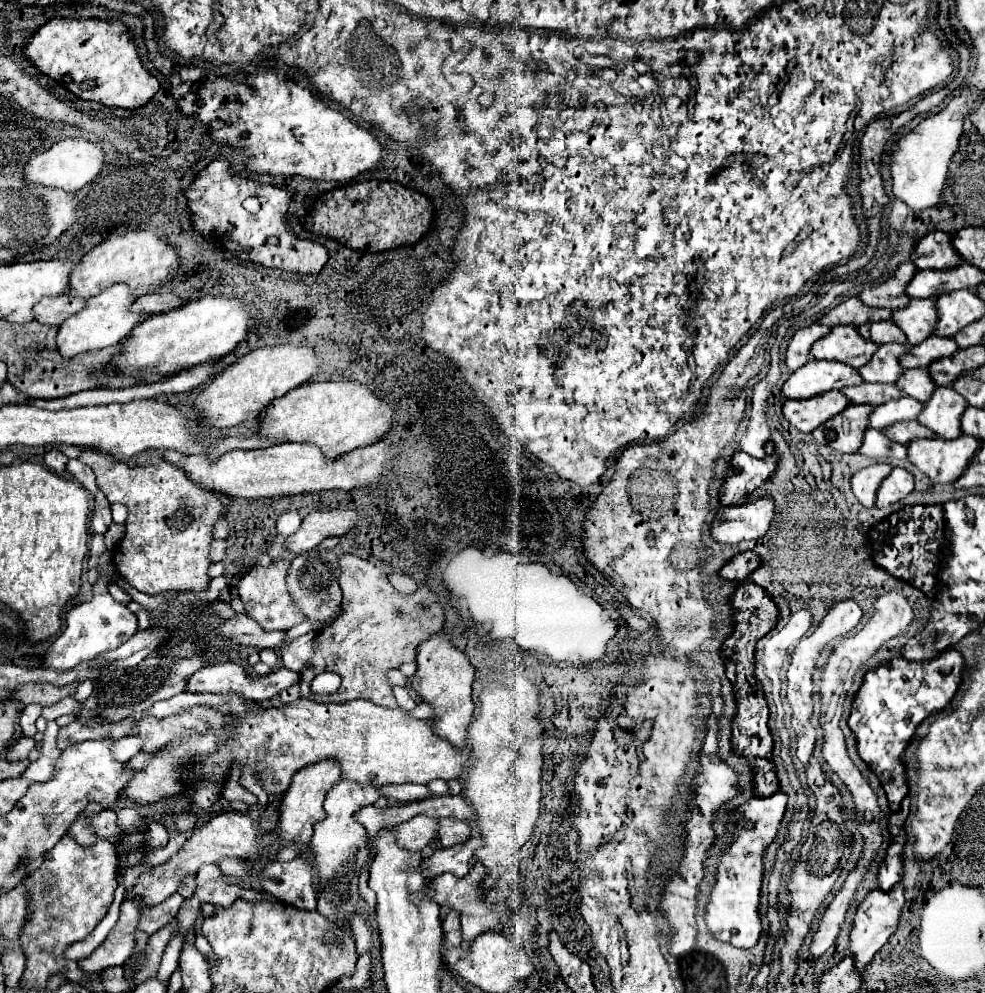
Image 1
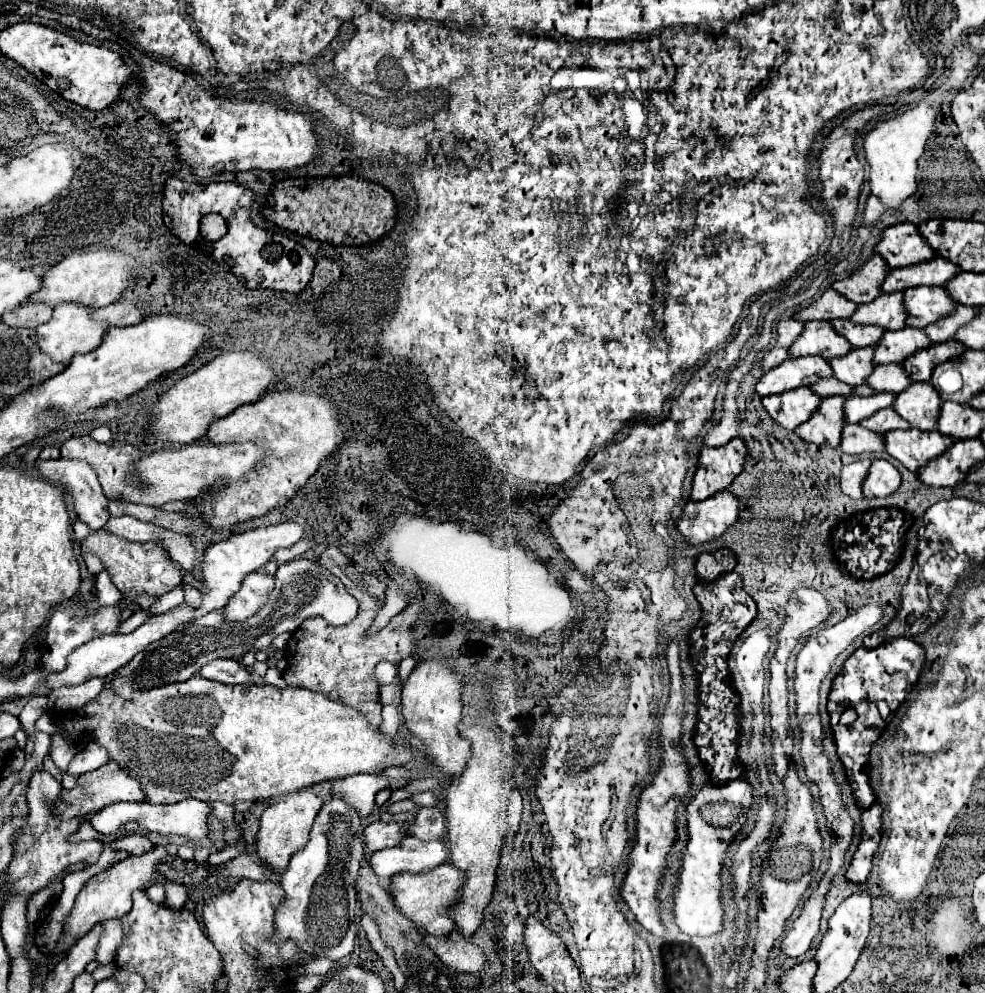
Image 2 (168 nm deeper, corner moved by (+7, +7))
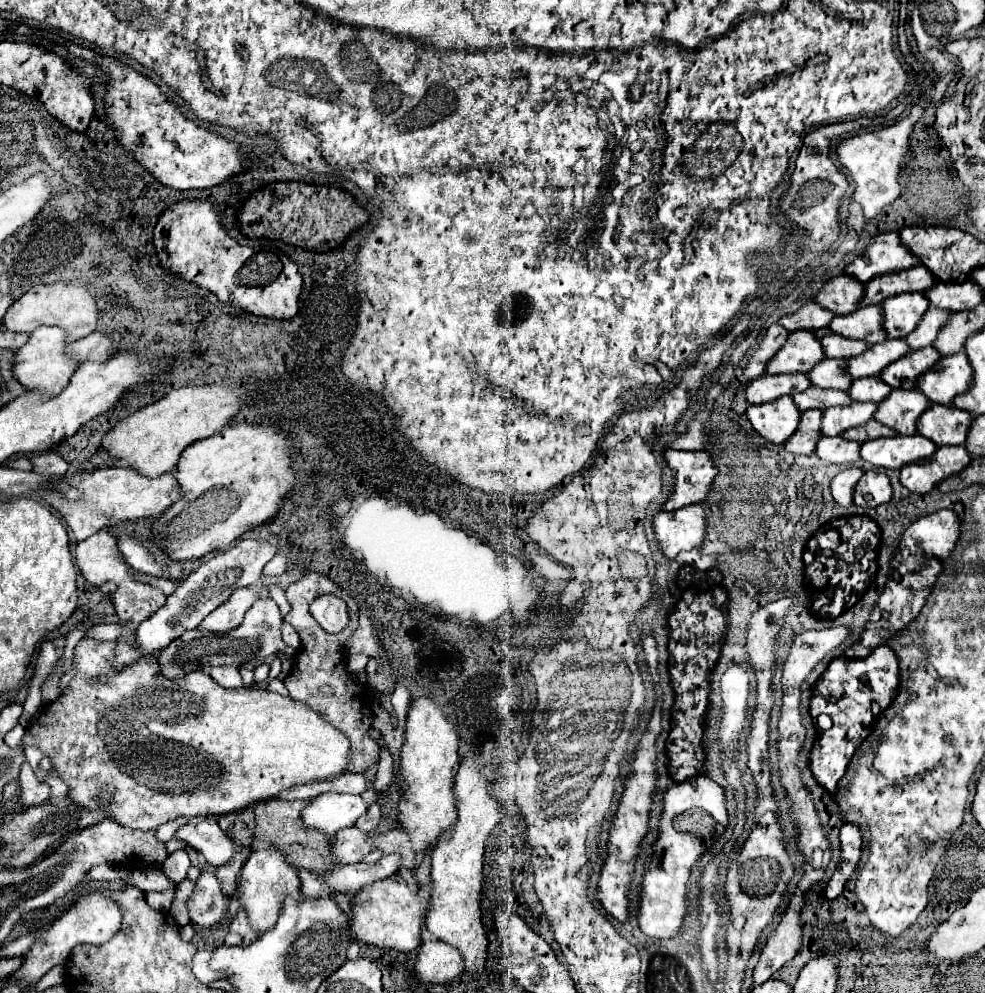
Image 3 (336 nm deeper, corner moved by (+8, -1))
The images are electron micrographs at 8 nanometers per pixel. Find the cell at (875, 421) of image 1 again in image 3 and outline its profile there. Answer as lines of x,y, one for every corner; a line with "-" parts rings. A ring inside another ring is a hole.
853,402
851,406
835,406
825,410
821,430
825,436
839,436
853,426
869,422
877,410
875,402

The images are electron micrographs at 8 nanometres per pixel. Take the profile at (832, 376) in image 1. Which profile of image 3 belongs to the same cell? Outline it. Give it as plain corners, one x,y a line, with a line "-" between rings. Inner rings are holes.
763,374
749,382
747,400
751,404
773,402
785,394
797,394
811,388
807,374

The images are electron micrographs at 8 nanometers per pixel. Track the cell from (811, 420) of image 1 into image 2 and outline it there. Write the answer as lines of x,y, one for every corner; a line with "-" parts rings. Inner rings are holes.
806,386
762,398
764,410
786,430
794,430
796,426
806,422
814,414
818,404
820,398

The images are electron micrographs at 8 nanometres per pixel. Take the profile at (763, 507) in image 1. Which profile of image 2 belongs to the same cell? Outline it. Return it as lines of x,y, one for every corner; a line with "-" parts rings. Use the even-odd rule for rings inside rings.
726,490
702,502
688,502
682,508
682,516
676,520
676,528
686,544
698,546
722,536
736,522
738,506
740,500

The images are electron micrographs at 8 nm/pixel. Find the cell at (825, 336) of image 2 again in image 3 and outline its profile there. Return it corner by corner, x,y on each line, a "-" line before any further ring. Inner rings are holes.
797,330
789,334
785,346
769,362
767,374
791,374
809,372
815,364
825,360
819,338
809,330

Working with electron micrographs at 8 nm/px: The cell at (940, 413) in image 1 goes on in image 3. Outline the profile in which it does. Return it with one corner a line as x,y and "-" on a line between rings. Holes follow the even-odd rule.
893,390
877,408
875,412
875,420
883,422
889,428
895,428
899,434
917,434
917,420
921,418
921,414
931,406
929,398
925,398
925,394
921,394
921,390

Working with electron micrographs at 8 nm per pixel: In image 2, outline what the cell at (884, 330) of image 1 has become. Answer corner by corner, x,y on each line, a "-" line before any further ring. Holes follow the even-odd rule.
832,320
830,322
834,330
838,330
838,334
842,334
852,348
864,348
864,346
876,346
884,334
884,330
880,326
858,326
852,324
850,320

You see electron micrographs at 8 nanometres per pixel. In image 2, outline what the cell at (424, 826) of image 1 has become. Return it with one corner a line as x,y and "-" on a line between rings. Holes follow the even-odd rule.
372,822
368,826
364,826
362,830
364,836
364,844
368,852
376,852
382,848
390,848
390,846
398,846
398,842
402,840
400,834
400,824
386,824
386,822

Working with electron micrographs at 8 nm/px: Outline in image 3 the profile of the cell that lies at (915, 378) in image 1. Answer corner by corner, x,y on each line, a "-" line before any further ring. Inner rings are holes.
879,376
857,378
849,390
849,396
857,402
883,402
891,394
891,386
881,382

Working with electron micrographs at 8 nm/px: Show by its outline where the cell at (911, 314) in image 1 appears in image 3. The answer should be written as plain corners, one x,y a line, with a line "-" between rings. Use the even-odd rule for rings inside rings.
859,306
853,314
847,316
835,316
829,328
835,334
841,334
843,338
855,338
865,340
869,344
885,342
885,326
881,318
881,306

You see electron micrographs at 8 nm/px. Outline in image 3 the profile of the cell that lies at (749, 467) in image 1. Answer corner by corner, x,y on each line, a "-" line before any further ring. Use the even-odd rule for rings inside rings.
669,448
665,458
675,470
675,490
673,496
663,504
663,510
679,510
683,506
703,502
719,474
711,454
707,450
683,452

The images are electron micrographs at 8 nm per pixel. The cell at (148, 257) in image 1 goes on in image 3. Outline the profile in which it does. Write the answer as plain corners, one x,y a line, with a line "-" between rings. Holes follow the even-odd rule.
53,282
45,286
33,286
27,294
15,302
7,314
3,326
13,332
33,332
37,326
63,326
67,332
67,342
79,340
87,334
91,334
97,326
99,310
97,310
97,300
95,296
85,288
75,282

